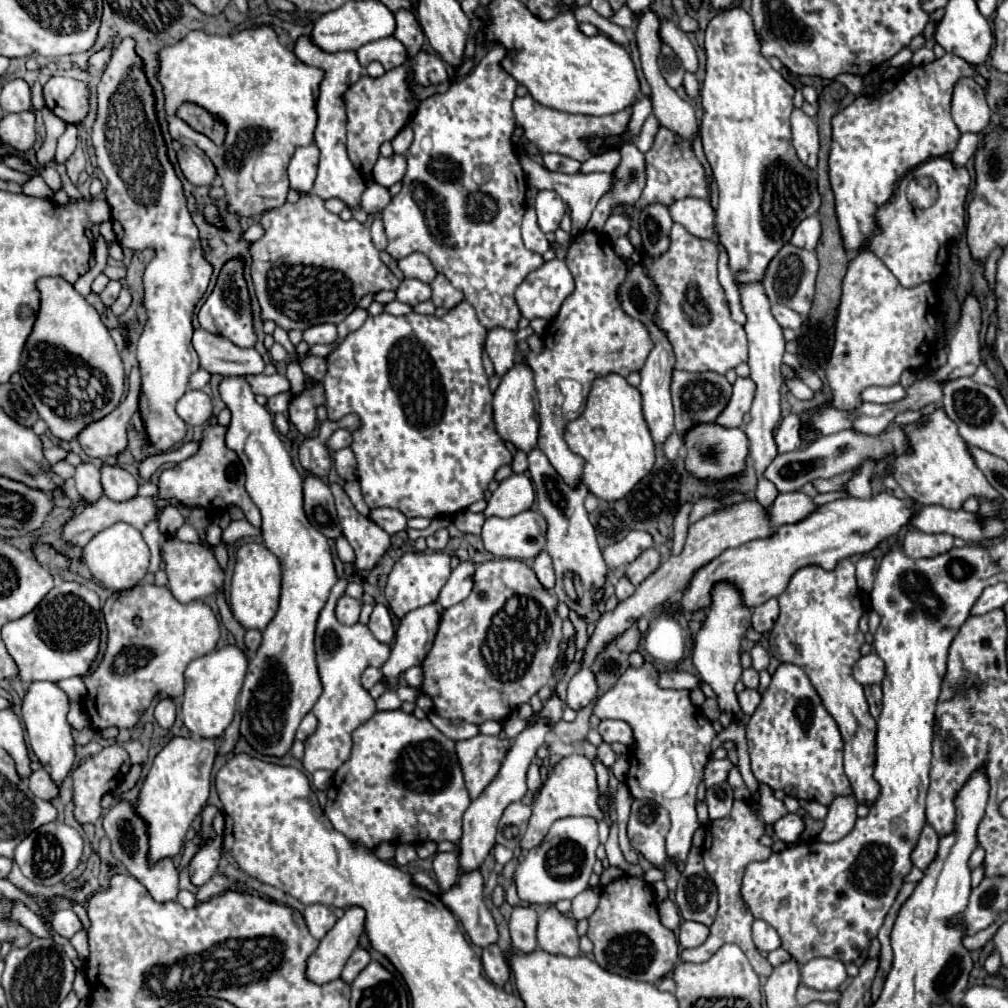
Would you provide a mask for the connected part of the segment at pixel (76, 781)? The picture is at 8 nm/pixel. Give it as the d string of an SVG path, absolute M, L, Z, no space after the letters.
M113 744L113 746L105 746L99 754L87 758L85 762L81 762L75 770L73 770L73 804L75 804L75 820L79 824L93 824L103 808L101 808L101 798L107 792L113 792L117 788L117 784L125 778L125 774L129 772L131 762L129 762L129 754L125 752L125 748Z

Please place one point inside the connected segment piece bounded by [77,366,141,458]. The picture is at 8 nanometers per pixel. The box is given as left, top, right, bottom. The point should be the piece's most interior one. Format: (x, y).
(107, 437)

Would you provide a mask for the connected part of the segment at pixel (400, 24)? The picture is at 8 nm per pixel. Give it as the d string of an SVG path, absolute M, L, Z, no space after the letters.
M399 8L395 12L395 20L397 20L397 30L393 36L405 44L405 48L411 56L415 56L421 50L421 44L425 40L421 26L417 24L415 16L405 8Z

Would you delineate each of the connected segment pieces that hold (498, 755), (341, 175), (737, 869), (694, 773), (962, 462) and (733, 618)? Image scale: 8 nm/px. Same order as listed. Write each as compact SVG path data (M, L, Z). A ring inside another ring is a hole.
M477 734L475 738L461 740L455 744L455 752L463 770L463 778L469 796L475 800L485 786L495 778L501 768L501 760L509 748L509 740L499 740L497 736Z
M299 36L295 42L295 50L297 58L309 66L317 66L321 70L325 70L325 80L321 82L321 94L317 100L317 112L319 112L319 122L315 128L315 144L321 152L319 156L319 166L317 166L317 180L313 186L313 194L319 196L321 200L329 200L329 198L339 198L343 200L351 210L359 208L361 202L361 194L365 192L365 182L359 174L359 170L355 170L355 166L351 164L347 150L345 150L345 106L343 106L343 92L359 80L361 76L361 64L357 60L357 52L353 50L343 50L343 52L325 52L321 50L317 44L313 44L311 36Z
M735 800L733 810L729 816L721 818L721 820L711 820L705 826L705 842L703 842L703 860L705 860L705 870L709 872L709 876L713 878L717 892L719 892L719 910L715 916L715 922L711 924L711 934L709 938L691 950L681 950L681 960L683 962L707 962L723 944L737 944L745 956L749 958L753 970L759 976L769 976L771 974L771 964L759 954L759 950L755 948L753 940L751 940L751 924L753 924L753 916L747 910L747 906L741 900L741 878L743 878L743 870L749 862L753 860L767 860L771 854L771 848L761 846L759 838L763 836L765 826L761 822L761 818L751 810L751 806L747 802Z
M645 662L637 670L627 668L617 684L595 702L593 714L601 720L625 720L633 728L637 750L629 754L631 768L626 784L633 798L651 798L669 812L671 830L667 834L667 856L671 864L683 864L691 850L693 834L699 828L695 794L703 780L703 768L709 760L715 730L701 708L691 704L689 690L661 690L655 682L657 670L651 662Z
M943 408L933 410L925 418L923 428L911 424L905 426L905 432L915 452L907 456L899 456L893 462L895 468L893 476L909 498L915 498L915 502L919 504L927 504L927 506L939 504L951 510L961 510L963 502L971 496L1001 500L999 492L995 492L995 488L987 482L983 472L975 466L973 458L967 454L967 444L961 440L961 436L957 434L957 426L953 424L953 420L947 418Z
M727 582L715 584L711 596L713 596L713 602L707 610L707 620L701 626L699 634L695 636L693 664L699 672L699 676L713 688L719 710L725 712L727 716L731 716L731 720L737 720L741 716L741 708L739 708L739 700L735 694L735 684L743 672L743 668L739 664L739 654L741 654L739 644L741 644L745 630L751 624L751 610L741 604L739 592Z

